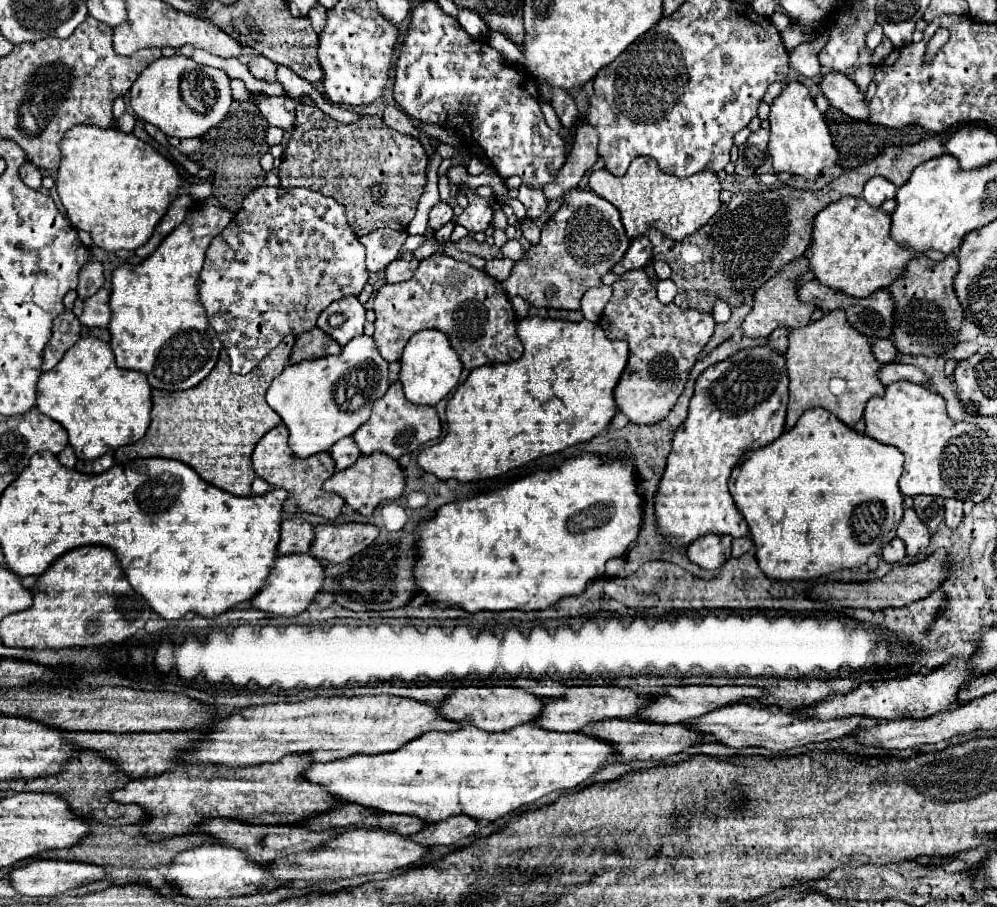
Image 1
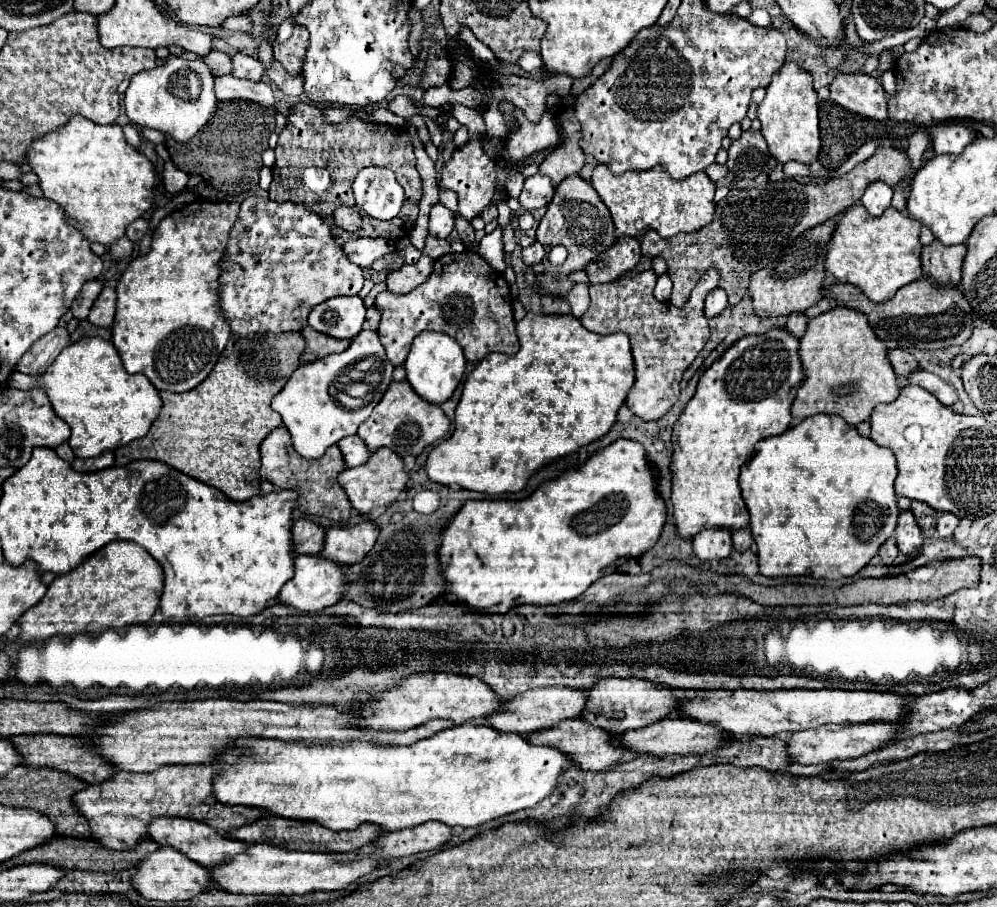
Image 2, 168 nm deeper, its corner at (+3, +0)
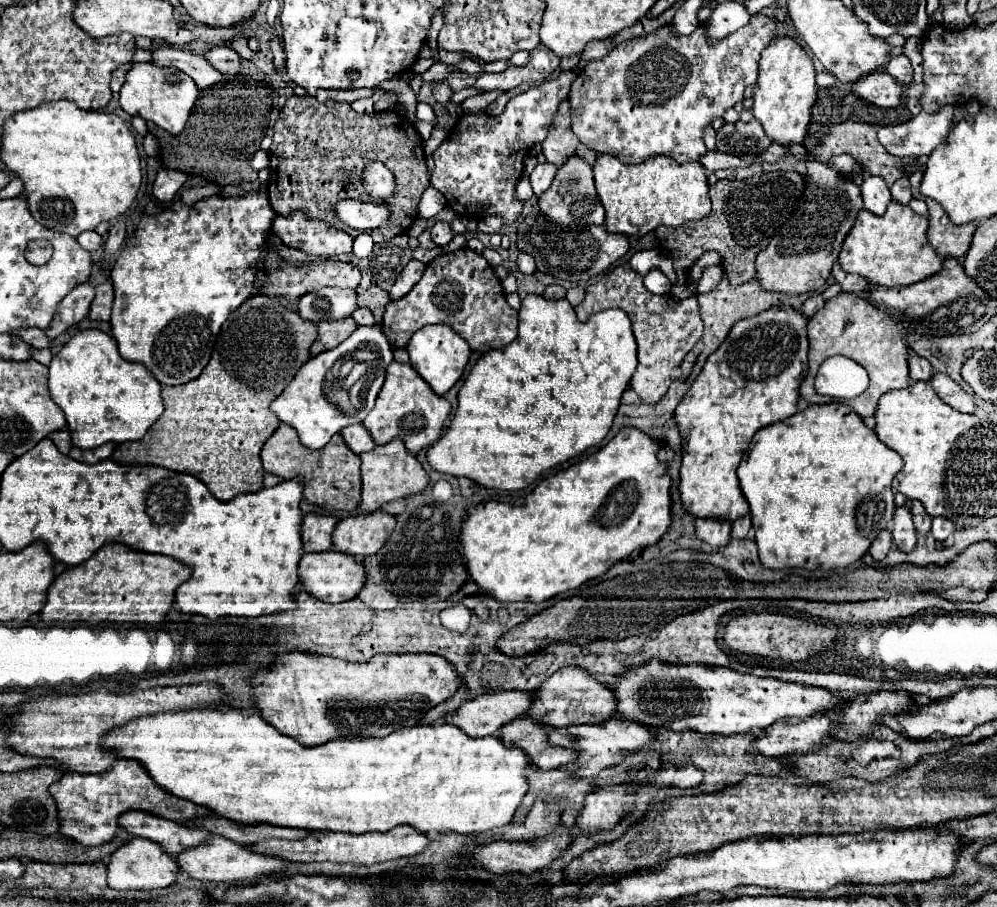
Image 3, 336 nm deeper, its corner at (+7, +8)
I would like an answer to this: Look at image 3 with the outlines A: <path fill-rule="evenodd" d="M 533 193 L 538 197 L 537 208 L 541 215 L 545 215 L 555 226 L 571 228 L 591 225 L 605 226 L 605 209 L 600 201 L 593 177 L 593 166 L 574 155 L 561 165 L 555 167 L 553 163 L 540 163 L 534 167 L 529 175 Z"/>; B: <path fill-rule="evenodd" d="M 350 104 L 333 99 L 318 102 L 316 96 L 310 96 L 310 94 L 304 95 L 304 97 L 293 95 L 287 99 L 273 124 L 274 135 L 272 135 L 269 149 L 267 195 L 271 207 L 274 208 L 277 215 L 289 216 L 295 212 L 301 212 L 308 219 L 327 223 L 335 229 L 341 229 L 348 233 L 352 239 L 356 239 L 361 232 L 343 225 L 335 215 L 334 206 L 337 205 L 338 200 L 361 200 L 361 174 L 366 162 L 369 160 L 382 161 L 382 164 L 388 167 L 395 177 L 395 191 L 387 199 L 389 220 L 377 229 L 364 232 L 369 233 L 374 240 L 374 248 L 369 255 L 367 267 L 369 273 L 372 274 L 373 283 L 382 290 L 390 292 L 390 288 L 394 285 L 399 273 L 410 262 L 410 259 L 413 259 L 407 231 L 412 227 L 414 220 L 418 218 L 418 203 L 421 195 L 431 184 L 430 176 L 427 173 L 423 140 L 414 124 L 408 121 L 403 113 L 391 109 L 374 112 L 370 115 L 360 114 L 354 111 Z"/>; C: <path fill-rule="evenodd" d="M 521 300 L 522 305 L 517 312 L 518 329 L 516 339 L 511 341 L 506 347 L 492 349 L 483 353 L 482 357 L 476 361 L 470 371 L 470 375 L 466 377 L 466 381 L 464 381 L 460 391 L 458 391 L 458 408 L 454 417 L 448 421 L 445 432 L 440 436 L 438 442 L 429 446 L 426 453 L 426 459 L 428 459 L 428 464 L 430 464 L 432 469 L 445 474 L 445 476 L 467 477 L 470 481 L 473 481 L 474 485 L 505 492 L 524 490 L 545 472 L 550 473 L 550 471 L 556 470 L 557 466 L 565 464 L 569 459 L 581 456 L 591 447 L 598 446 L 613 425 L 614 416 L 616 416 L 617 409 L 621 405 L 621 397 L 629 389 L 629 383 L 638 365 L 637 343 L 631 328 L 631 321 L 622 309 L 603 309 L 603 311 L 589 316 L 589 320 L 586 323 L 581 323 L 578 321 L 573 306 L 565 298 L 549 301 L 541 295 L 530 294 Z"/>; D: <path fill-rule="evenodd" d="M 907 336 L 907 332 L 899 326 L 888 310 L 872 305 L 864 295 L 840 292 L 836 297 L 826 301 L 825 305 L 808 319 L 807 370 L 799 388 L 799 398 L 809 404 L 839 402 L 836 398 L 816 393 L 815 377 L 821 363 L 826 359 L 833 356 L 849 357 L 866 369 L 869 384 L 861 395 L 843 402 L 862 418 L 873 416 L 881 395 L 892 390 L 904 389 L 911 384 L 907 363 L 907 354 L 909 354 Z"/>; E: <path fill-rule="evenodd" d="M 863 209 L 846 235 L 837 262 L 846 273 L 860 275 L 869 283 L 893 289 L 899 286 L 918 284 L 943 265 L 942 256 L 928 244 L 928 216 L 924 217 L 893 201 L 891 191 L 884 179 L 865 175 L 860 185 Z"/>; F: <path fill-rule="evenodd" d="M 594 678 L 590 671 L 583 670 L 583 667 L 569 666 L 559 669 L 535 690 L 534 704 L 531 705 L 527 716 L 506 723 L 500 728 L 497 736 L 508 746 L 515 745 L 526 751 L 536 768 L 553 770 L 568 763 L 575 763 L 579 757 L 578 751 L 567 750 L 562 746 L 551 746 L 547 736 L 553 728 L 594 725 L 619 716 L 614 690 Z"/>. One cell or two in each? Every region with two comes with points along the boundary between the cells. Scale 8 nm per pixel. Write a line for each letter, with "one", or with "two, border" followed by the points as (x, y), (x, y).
A: two, border (559, 167), (550, 186), (538, 198)
B: two, border (406, 234), (398, 234), (388, 240), (374, 244)
C: one
D: one
E: two, border (892, 199), (885, 208), (885, 211), (880, 215), (865, 208), (863, 209)
F: two, border (527, 716), (543, 722), (552, 728)

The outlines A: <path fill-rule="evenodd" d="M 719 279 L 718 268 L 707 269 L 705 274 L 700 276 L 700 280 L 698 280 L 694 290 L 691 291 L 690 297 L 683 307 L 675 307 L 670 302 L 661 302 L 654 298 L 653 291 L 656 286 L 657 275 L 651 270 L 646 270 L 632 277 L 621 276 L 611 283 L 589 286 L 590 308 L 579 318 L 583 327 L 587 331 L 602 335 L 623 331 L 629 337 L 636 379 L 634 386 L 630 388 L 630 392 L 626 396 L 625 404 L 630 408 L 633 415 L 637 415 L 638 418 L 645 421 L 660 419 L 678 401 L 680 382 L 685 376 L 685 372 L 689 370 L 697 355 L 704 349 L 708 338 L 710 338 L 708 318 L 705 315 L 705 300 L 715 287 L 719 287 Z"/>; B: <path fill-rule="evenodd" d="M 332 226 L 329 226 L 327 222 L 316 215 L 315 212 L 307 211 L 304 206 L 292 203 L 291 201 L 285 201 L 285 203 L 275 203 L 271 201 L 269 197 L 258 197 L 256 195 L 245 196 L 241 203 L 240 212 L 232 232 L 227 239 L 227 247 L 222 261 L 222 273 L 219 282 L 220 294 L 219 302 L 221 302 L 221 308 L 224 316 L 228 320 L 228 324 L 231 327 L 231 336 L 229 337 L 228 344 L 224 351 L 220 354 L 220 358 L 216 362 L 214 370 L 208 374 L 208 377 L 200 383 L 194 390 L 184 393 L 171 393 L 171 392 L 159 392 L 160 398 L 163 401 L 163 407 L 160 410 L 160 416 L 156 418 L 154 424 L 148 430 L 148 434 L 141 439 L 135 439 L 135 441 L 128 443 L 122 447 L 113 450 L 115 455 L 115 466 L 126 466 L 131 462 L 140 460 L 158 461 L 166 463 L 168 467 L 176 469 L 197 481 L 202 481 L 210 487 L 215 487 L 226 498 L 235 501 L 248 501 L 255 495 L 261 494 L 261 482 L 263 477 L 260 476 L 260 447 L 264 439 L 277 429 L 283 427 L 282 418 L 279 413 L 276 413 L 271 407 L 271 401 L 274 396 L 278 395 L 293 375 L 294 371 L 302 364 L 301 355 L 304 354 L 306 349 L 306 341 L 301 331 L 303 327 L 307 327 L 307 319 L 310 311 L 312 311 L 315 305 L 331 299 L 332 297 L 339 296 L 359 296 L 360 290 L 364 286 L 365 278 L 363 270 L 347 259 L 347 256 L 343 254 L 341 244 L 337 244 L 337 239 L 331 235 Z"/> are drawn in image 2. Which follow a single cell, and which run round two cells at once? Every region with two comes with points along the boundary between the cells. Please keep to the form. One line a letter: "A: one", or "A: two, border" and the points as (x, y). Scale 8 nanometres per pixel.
A: one
B: two, border (300, 332), (298, 330), (291, 330), (283, 333), (255, 333), (250, 337), (231, 335)

